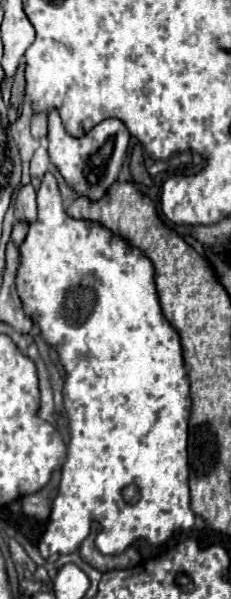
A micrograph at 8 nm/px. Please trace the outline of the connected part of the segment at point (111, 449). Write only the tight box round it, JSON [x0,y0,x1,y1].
[16,172,194,560]

